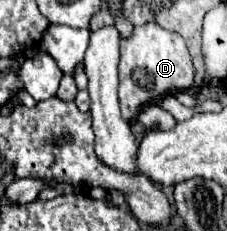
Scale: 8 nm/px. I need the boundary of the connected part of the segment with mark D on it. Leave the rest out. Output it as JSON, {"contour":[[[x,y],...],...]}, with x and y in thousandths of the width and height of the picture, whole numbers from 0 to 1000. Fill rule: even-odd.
{"contour":[[[648,95],[630,113],[586,113],[568,165],[533,165],[533,260],[524,260],[524,450],[542,519],[577,528],[612,476],[683,442],[692,424],[824,390],[850,364],[859,294],[824,216],[815,173],[753,130],[709,121],[692,95]]]}

